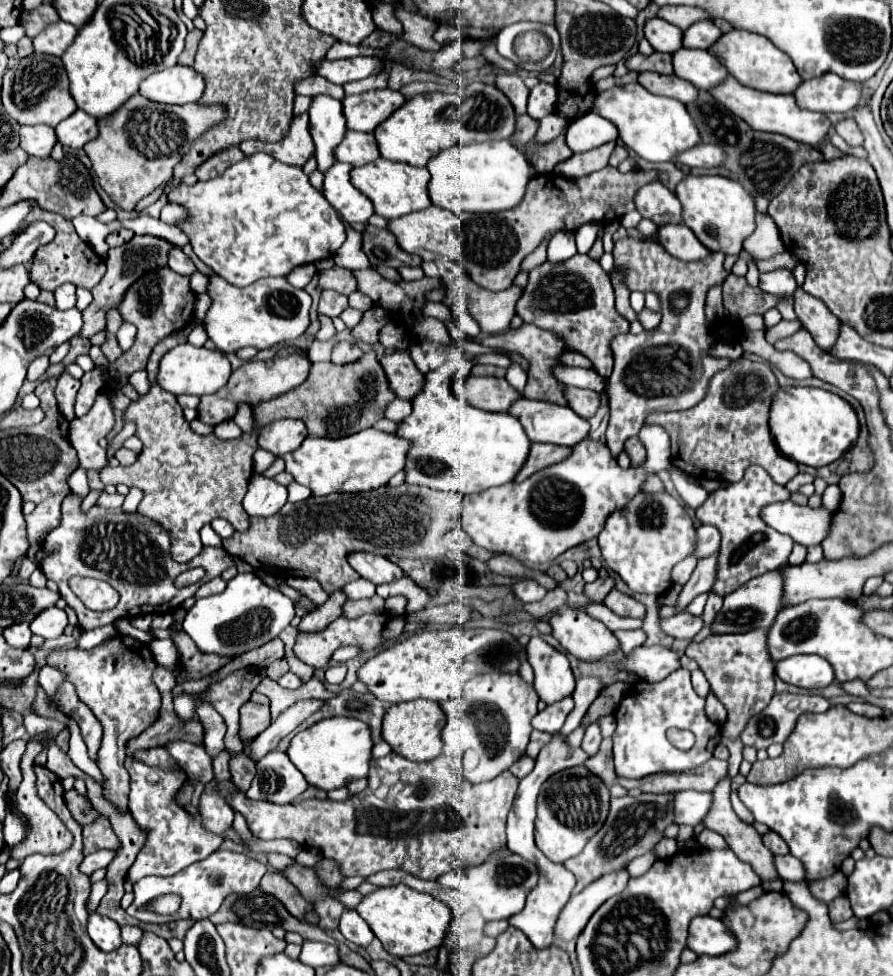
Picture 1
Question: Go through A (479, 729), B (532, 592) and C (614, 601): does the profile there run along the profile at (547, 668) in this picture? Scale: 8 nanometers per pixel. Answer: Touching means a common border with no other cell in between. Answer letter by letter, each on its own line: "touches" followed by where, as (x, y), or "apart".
A: touches (536, 691)
B: apart
C: apart

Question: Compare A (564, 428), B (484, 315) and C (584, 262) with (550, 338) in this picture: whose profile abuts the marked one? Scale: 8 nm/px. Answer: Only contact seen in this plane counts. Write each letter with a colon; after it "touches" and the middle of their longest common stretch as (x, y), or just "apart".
A: touches (545, 400)
B: touches (500, 332)
C: touches (549, 330)

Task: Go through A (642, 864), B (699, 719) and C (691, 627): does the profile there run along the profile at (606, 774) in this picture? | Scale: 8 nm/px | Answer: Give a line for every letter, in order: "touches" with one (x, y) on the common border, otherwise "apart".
A: apart
B: touches (613, 758)
C: apart

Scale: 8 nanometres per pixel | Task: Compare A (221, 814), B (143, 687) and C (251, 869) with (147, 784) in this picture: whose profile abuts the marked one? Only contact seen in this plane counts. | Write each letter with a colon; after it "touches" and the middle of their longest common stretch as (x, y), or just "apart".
A: touches (209, 831)
B: touches (129, 781)
C: touches (177, 871)

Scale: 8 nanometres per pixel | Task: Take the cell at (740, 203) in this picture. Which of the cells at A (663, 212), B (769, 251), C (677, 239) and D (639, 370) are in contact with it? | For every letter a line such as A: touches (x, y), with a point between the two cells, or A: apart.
A: touches (681, 205)
B: touches (751, 233)
C: touches (697, 237)
D: touches (719, 251)

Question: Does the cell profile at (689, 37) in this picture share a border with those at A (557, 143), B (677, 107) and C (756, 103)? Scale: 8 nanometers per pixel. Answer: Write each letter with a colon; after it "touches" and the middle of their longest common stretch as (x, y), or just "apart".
A: apart
B: apart
C: apart

